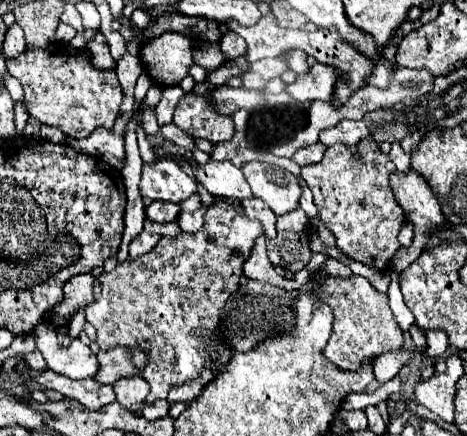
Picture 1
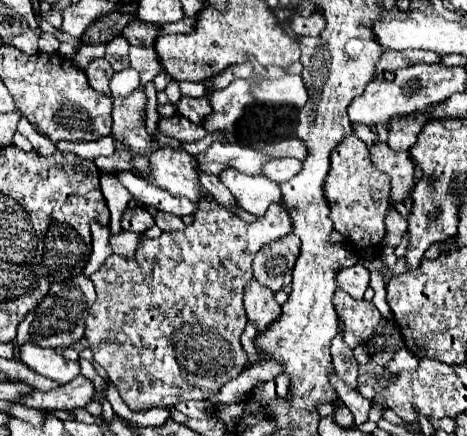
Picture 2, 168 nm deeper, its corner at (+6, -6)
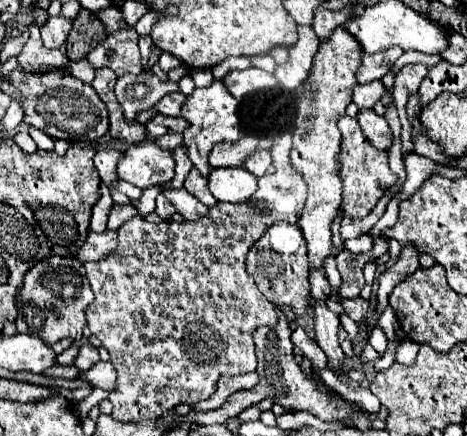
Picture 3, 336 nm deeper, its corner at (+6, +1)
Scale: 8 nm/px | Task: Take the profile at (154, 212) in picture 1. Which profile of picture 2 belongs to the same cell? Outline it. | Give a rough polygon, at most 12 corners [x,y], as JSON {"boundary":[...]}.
{"boundary":[[142,206],[122,214],[122,230],[144,234],[154,218]]}

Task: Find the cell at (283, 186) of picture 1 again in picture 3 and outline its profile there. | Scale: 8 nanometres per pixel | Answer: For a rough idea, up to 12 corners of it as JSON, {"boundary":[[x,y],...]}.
{"boundary":[[218,167],[208,187],[218,201],[240,203],[258,179],[244,167]]}

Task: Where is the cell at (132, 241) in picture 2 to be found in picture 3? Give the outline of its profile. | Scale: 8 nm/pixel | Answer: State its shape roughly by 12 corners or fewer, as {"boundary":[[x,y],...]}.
{"boundary":[[112,229],[90,233],[78,261],[96,261],[118,245]]}

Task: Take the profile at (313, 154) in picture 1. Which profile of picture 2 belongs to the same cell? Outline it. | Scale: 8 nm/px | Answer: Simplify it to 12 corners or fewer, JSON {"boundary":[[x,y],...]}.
{"boundary":[[294,158],[268,160],[262,174],[282,184],[302,168]]}

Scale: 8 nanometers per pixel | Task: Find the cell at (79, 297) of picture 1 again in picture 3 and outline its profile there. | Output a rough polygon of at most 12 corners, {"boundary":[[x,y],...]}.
{"boundary":[[76,257],[24,277],[18,333],[78,341],[94,293]]}

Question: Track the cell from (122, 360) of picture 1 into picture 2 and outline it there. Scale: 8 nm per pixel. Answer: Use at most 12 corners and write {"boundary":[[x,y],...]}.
{"boundary":[[82,376],[16,402],[40,412],[84,408],[94,384]]}

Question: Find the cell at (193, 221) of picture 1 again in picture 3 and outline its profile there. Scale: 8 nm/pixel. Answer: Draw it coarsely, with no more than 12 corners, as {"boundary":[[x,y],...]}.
{"boundary":[[162,193],[156,197],[156,213],[168,219],[176,213]]}

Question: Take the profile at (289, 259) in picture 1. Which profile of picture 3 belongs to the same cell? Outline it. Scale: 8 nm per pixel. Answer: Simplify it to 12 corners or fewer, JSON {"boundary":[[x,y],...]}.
{"boundary":[[274,223],[248,251],[258,289],[296,317],[310,295],[306,241]]}

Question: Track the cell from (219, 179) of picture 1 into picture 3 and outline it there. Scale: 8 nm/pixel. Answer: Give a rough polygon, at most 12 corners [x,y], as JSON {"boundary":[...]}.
{"boundary":[[154,141],[132,145],[118,177],[140,189],[174,179],[174,155]]}

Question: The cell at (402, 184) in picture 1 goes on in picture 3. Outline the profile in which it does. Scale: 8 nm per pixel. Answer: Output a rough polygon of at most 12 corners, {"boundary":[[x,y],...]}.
{"boundary":[[366,109],[358,123],[380,151],[392,147],[392,131],[384,117]]}

